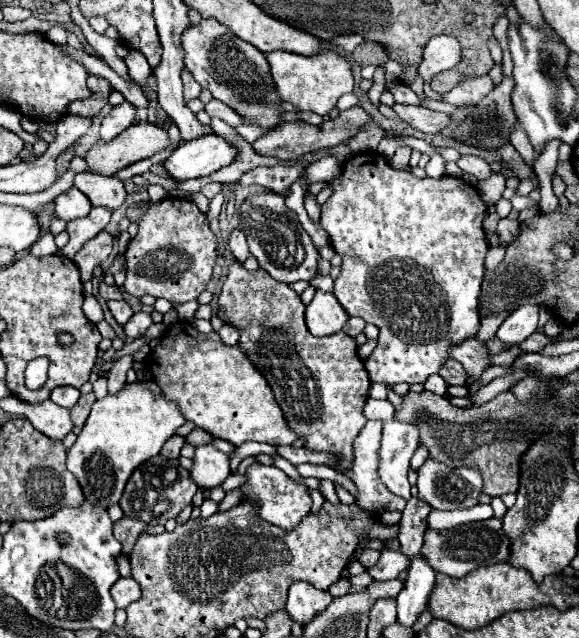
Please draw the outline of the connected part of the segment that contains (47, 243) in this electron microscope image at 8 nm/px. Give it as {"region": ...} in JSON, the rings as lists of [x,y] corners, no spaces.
{"region":[[[44,232],[38,242],[30,248],[32,256],[52,256],[58,252],[58,246],[54,244],[54,234],[52,232]]]}

